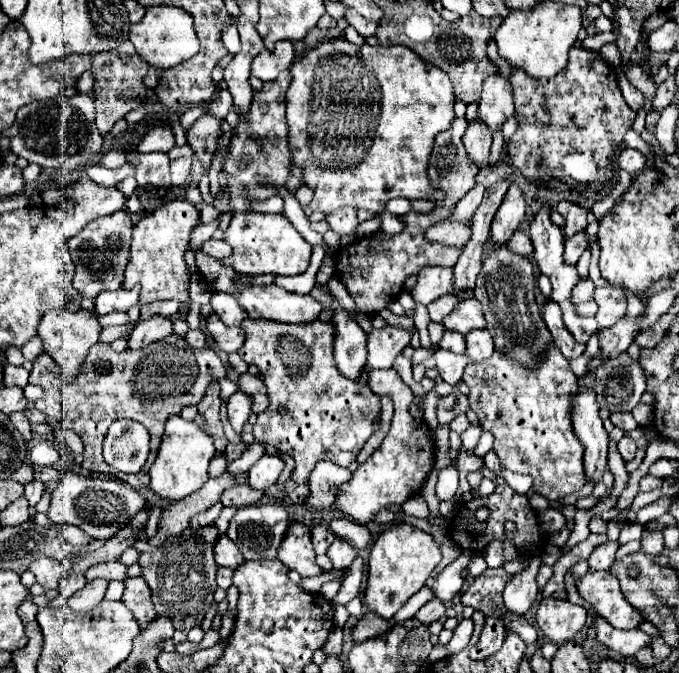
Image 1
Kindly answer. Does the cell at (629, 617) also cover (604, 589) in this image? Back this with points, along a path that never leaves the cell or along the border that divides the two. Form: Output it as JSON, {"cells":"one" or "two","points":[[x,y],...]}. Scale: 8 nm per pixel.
{"cells":"one","points":[[624,610],[608,599]]}

